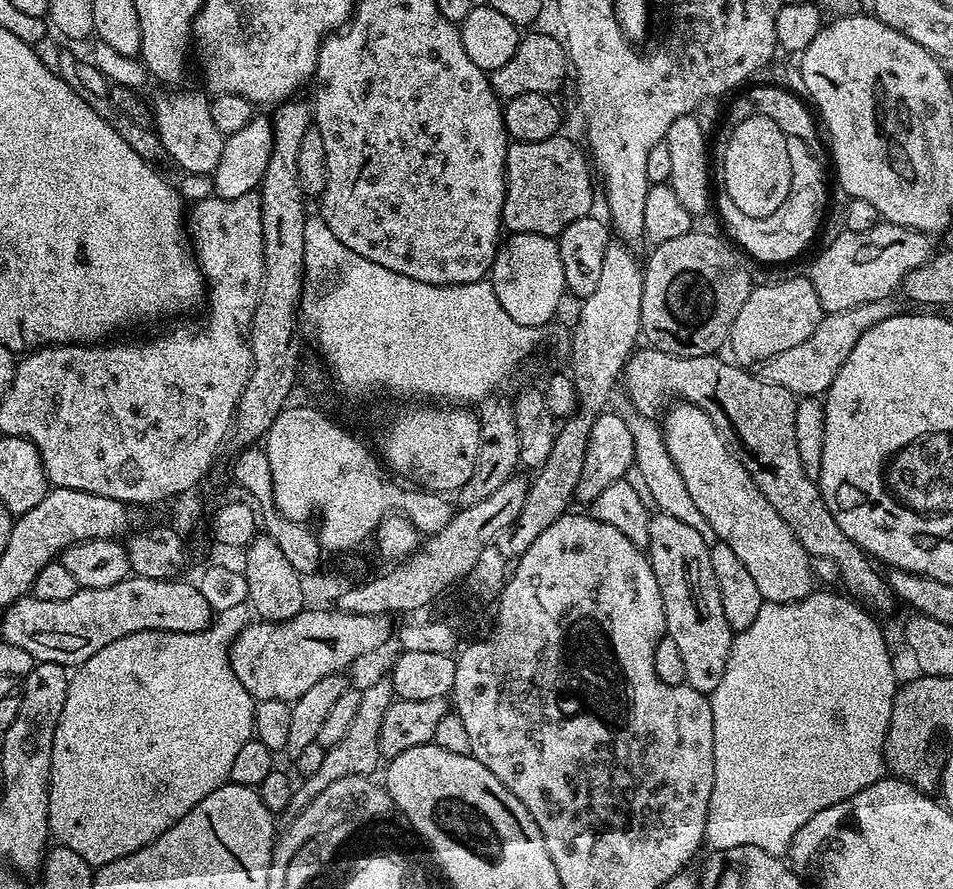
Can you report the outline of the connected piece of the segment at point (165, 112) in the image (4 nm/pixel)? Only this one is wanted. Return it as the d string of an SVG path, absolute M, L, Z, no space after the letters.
M160 91L164 92L151 97L150 104L154 109L154 131L164 147L165 157L172 159L184 172L207 177L216 171L225 138L218 126L214 126L214 118L210 118L209 93Z

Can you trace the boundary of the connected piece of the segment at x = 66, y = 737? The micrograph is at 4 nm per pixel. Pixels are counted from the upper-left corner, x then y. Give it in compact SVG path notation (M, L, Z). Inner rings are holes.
M217 630L207 632L139 632L126 634L126 638L118 638L118 642L110 642L110 646L102 646L98 654L86 658L71 673L66 690L66 706L62 706L62 714L58 717L58 730L54 730L54 754L52 755L52 773L50 774L50 818L48 826L53 837L56 836L61 845L68 847L80 855L91 866L109 864L118 858L126 858L126 854L134 854L142 846L154 842L174 822L178 822L206 794L214 794L223 784L229 783L230 766L234 766L234 758L254 736L254 710L257 701L238 682L228 661L229 637L224 637Z

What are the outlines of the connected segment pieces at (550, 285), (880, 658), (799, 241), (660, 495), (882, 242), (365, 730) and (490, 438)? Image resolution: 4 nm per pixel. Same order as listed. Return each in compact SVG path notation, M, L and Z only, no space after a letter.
M525 232L511 233L497 249L495 261L489 269L489 281L492 289L506 314L519 325L543 327L560 306L562 296L566 294L565 270L562 268L560 245L557 239L540 234Z
M813 590L806 598L789 604L765 603L758 610L758 618L746 626L746 630L735 633L730 646L730 658L726 658L726 670L722 682L710 694L714 714L714 790L710 794L710 806L706 818L704 839L712 850L730 850L738 846L758 846L766 854L783 857L792 847L794 834L826 806L834 806L866 786L885 779L884 743L890 726L890 710L894 706L898 679L892 656L888 653L888 640L871 611L865 610L857 601L836 592Z
M794 178L794 186L790 186L790 194L786 194L786 202L782 202L774 214L752 220L732 205L730 194L726 194L723 186L717 187L714 192L714 208L720 211L725 226L732 231L731 239L749 257L752 255L764 264L784 264L802 255L811 246L812 239L821 235L829 203L822 202L822 186L798 186L798 180Z
M635 414L629 415L627 421L630 426L631 436L635 439L634 468L636 474L639 474L643 482L641 482L641 485L645 493L649 496L650 500L651 498L653 500L651 500L651 503L654 506L656 504L655 507L659 511L670 514L671 517L678 518L686 526L693 527L707 544L714 544L717 541L714 530L706 522L706 518L702 516L702 512L694 506L694 500L690 496L690 492L686 490L686 484L682 481L682 476L679 474L677 467L674 466L669 451L666 450L661 427L653 419Z
M882 222L874 226L874 230L862 230L861 232L844 231L838 234L838 238L827 241L824 249L816 256L812 264L810 279L814 286L814 294L818 294L818 302L822 302L825 313L838 310L850 310L852 306L862 306L864 302L878 302L895 297L901 291L906 274L910 270L918 270L927 260L934 255L934 247L930 241L929 233L915 232L912 228L898 226Z
M388 678L376 680L368 689L363 689L360 692L358 710L350 722L350 730L346 730L342 742L338 742L333 748L325 751L317 772L303 777L295 785L292 801L289 802L287 809L289 813L301 812L319 792L326 790L326 786L330 786L330 782L338 782L338 778L346 778L347 776L371 777L373 775L372 771L380 763L382 764L382 757L378 750L378 738L382 730L382 718L386 718L386 710L390 710L393 699L392 681Z
M489 399L478 412L480 421L478 458L474 462L474 470L470 474L470 478L466 478L464 485L457 488L454 493L455 503L460 508L469 508L482 502L482 498L490 498L490 494L494 494L494 490L498 490L498 486L502 486L502 482L513 479L517 475L516 468L521 467L520 443L514 426L512 405L507 399L505 401L496 399Z

